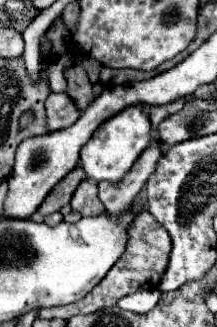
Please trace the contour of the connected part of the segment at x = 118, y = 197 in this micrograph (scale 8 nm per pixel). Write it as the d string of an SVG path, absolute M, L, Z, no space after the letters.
M153 140L151 146L137 158L133 168L119 184L99 182L99 198L109 214L121 214L131 208L135 196L145 186L149 176L155 172L155 164L163 156L161 146L163 144L159 144L159 140Z

